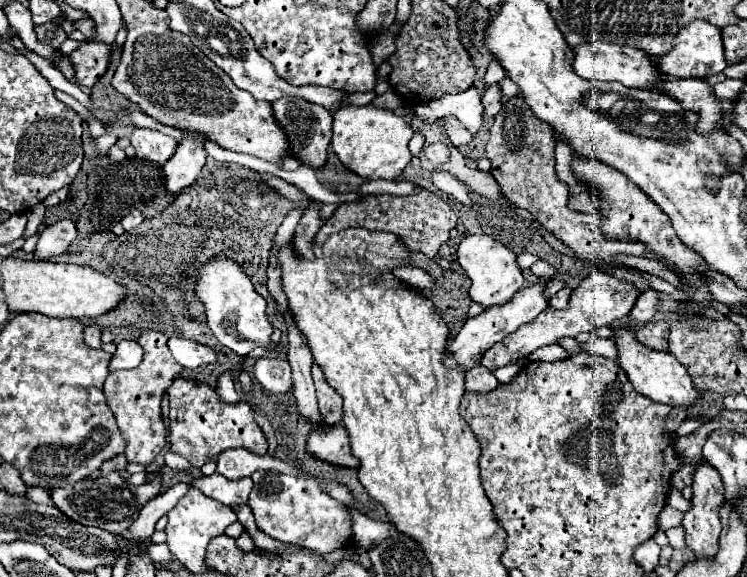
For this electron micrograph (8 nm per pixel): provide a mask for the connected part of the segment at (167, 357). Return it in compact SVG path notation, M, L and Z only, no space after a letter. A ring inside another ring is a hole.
M140 330L136 342L144 350L142 364L132 370L116 370L110 372L104 382L104 394L110 410L114 412L118 426L122 430L122 438L126 440L126 458L136 464L150 464L158 452L166 446L166 426L160 414L160 402L164 392L172 386L176 378L182 374L182 366L172 358L166 342L168 336L158 330Z

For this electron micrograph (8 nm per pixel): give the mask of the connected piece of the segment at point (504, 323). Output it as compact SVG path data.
M538 282L530 288L518 290L518 294L514 294L514 298L510 302L506 302L506 306L490 306L490 310L484 310L482 314L468 318L466 324L462 326L462 330L458 332L458 336L448 346L446 366L464 366L464 370L472 370L474 366L480 364L484 352L490 346L500 342L504 336L512 334L514 330L518 330L522 324L532 322L546 306L548 306L548 300L544 296L544 282Z

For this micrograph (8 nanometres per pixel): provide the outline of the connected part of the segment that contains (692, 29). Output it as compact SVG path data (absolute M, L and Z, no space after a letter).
M694 20L678 32L672 52L654 60L658 62L660 72L672 78L706 78L712 74L720 74L728 66L722 50L722 30L718 26L710 26L710 22Z

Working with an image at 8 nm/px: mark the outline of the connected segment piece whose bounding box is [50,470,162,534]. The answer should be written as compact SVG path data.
M162 471L150 474L150 480L142 486L134 486L124 482L118 472L102 474L102 476L86 476L80 482L72 486L62 486L50 490L54 506L58 506L70 520L82 524L82 526L96 526L114 534L124 534L128 526L136 520L140 508L160 494L162 488Z

